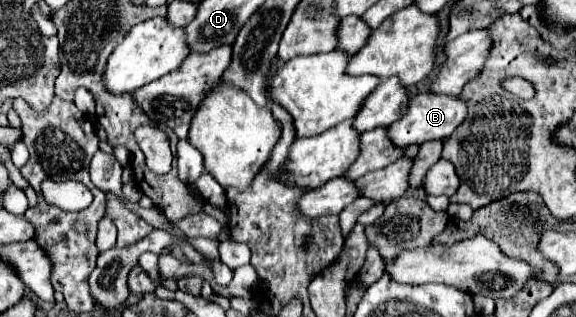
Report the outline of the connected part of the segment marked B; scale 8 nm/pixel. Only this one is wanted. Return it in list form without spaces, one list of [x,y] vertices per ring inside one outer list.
[[[420,92],[414,98],[410,98],[406,114],[390,124],[386,128],[388,140],[396,148],[408,148],[412,144],[424,144],[430,140],[442,140],[448,138],[466,118],[466,104],[462,104],[462,98],[454,96],[434,96],[432,92]]]

